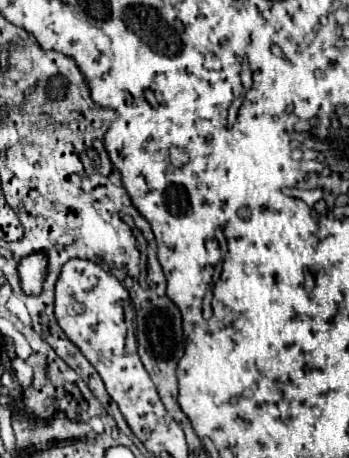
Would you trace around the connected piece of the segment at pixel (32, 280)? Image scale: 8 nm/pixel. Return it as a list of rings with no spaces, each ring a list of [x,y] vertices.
[[[36,253],[36,255],[22,259],[20,265],[18,265],[18,275],[20,275],[20,281],[22,281],[24,293],[30,293],[30,295],[40,293],[42,281],[44,281],[44,275],[46,275],[46,255]]]

